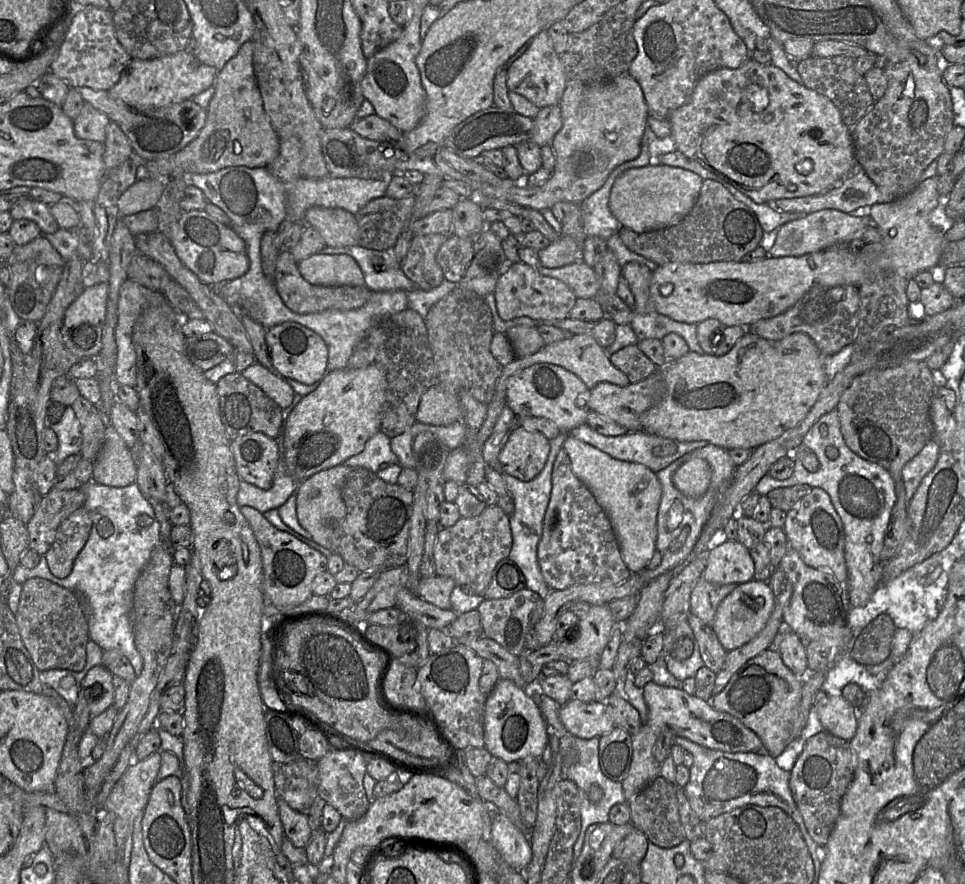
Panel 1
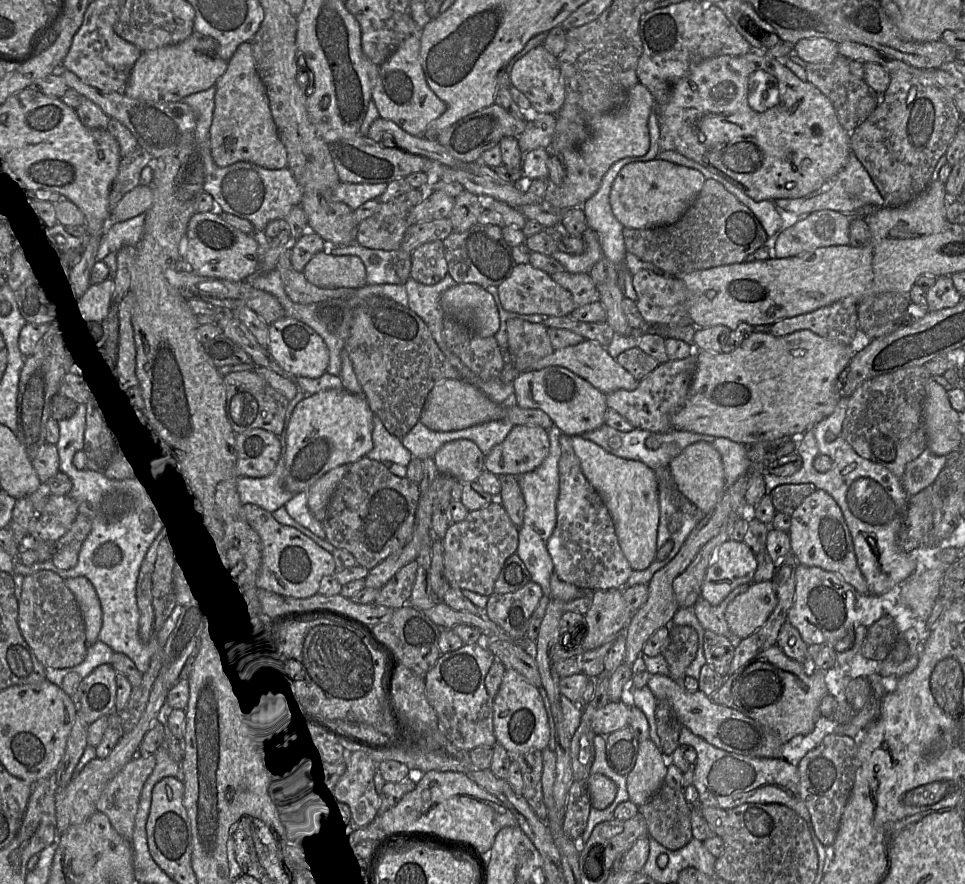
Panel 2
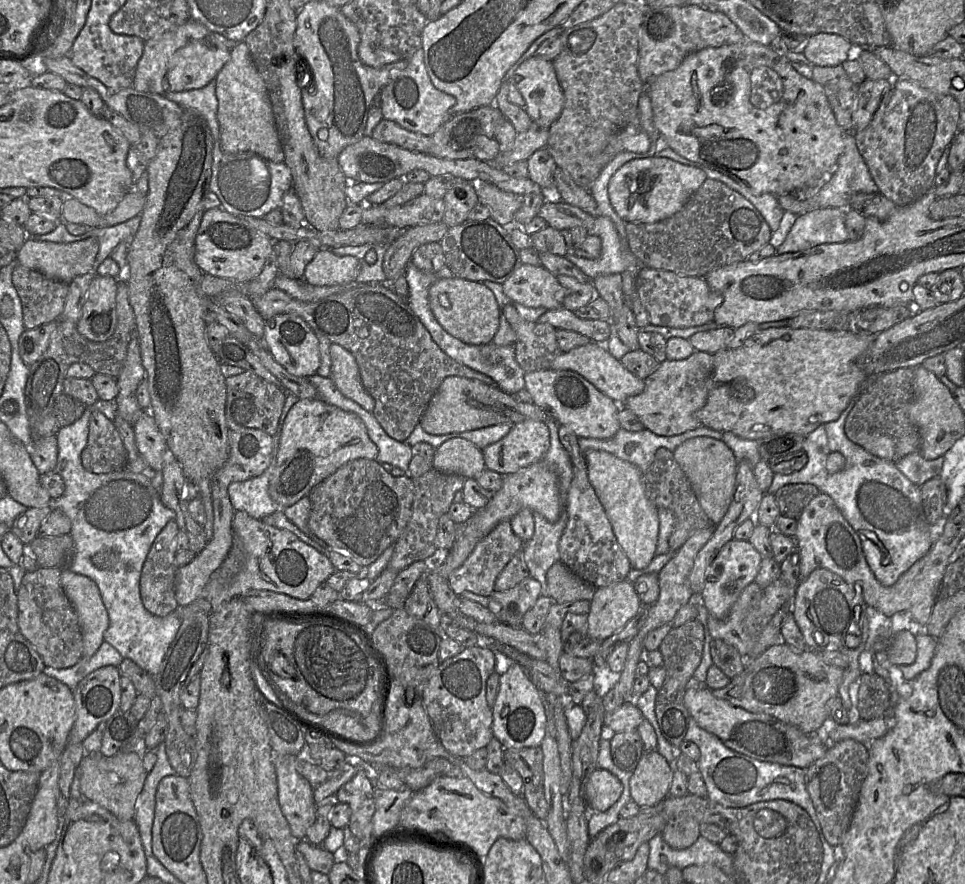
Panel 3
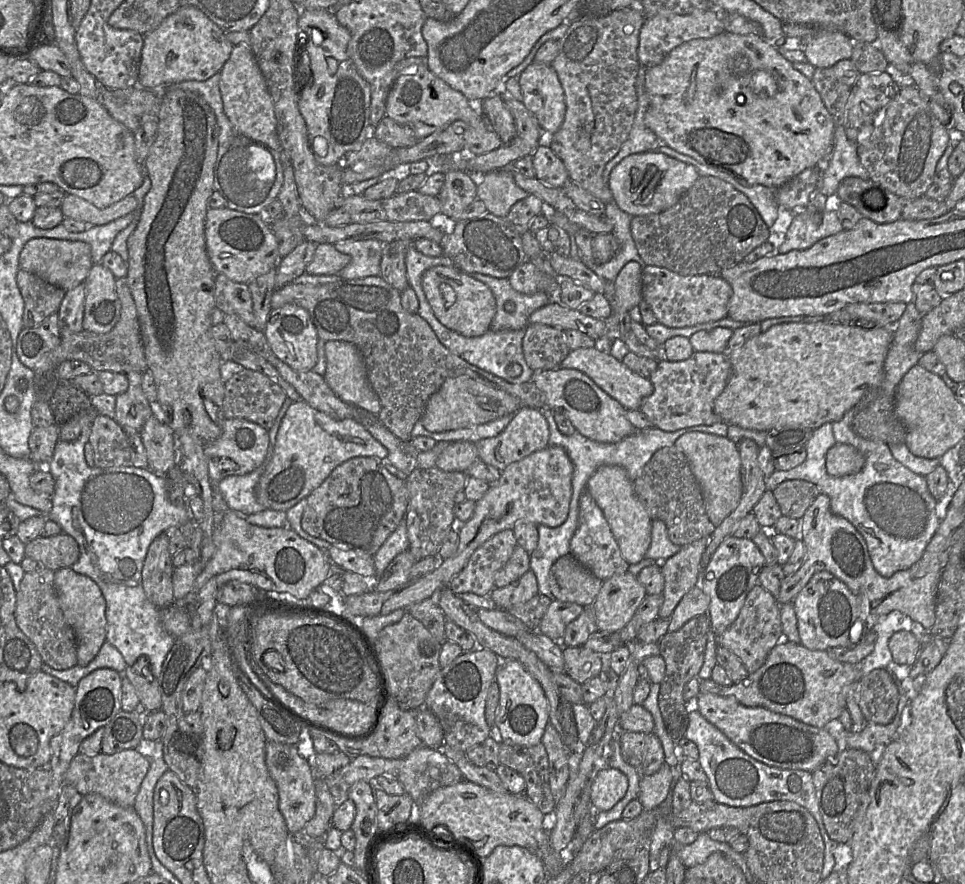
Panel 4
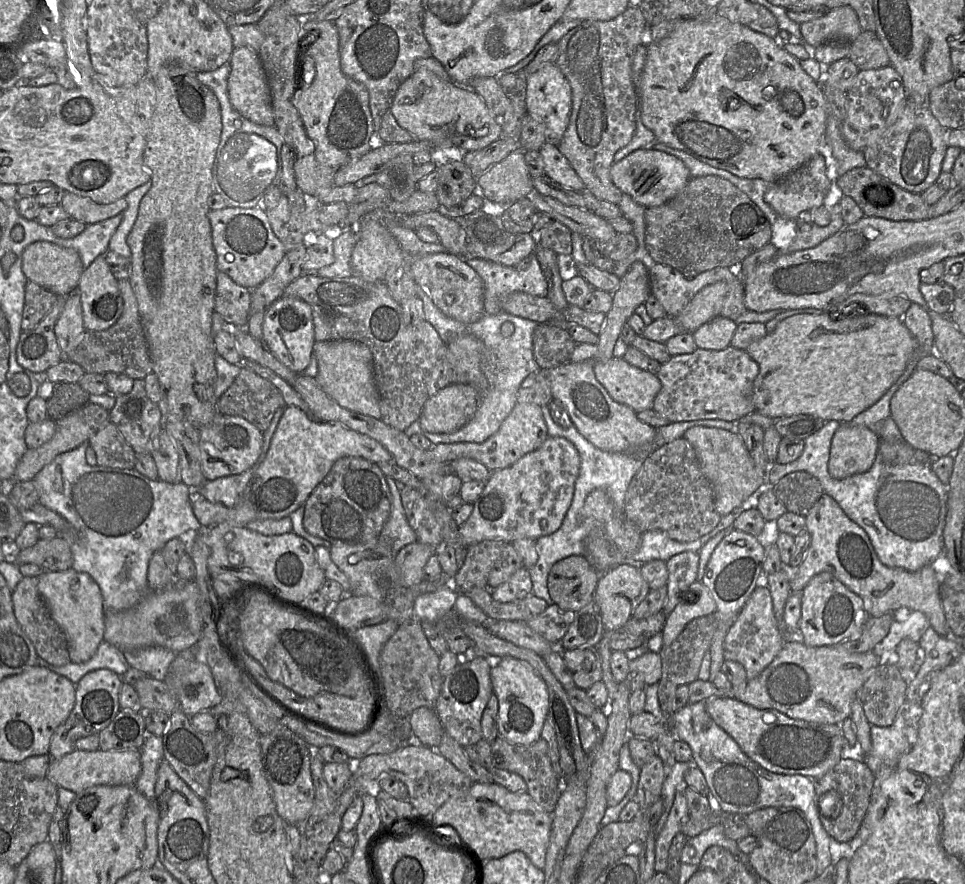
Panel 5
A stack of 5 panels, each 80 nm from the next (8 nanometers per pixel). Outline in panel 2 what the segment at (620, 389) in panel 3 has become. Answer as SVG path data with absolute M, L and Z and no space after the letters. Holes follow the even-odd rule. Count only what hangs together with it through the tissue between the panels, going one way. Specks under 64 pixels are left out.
M587 339L573 346L554 350L552 354L534 363L530 370L540 370L550 366L559 366L569 369L604 394L609 394L616 390L632 391L639 385L639 381L609 355L605 347Z

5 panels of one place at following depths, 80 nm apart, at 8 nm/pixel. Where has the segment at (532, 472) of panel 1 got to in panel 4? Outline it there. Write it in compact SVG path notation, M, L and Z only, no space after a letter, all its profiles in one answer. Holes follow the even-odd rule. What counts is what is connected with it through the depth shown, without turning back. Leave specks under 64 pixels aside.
M522 407L514 415L507 427L497 436L475 442L481 461L501 472L510 464L521 461L534 452L549 446L549 427L542 414L542 409Z

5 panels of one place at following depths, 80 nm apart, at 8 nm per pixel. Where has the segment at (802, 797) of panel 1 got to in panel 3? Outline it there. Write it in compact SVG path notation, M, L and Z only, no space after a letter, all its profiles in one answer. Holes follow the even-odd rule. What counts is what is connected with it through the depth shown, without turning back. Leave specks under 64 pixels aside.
M845 739L828 746L824 757L806 770L806 788L815 807L825 839L839 846L847 832L855 811L862 784L868 772L868 750L861 742Z

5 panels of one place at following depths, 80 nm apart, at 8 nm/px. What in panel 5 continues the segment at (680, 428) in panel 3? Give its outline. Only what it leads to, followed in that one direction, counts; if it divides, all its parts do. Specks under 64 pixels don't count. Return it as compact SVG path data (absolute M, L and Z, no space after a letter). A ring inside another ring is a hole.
M729 346L724 350L697 349L690 354L673 356L661 364L657 377L661 389L652 410L670 423L695 420L724 420L735 423L755 413L753 383L758 363L744 350Z

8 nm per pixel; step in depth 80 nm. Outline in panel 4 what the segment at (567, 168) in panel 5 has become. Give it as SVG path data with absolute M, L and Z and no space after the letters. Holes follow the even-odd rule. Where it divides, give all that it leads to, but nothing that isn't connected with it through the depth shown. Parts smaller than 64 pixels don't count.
M548 139L532 153L535 178L551 188L561 189L570 181L563 162L555 155Z

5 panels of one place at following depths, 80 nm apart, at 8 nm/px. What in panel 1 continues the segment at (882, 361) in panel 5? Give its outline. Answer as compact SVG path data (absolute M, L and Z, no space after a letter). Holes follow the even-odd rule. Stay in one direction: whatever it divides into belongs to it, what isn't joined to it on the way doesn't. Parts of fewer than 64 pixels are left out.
M804 332L781 340L746 333L722 356L689 351L658 367L664 376L664 395L641 415L640 430L676 441L704 440L725 449L755 449L807 416L828 384L824 359Z

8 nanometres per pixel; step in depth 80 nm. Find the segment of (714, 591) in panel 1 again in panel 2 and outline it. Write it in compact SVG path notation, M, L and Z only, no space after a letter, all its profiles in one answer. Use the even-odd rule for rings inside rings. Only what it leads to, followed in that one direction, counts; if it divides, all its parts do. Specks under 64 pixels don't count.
M744 583L733 589L728 596L718 605L712 605L702 597L695 602L693 610L705 630L713 631L734 641L728 623L725 619L725 610L729 603L739 594L749 588L750 583Z

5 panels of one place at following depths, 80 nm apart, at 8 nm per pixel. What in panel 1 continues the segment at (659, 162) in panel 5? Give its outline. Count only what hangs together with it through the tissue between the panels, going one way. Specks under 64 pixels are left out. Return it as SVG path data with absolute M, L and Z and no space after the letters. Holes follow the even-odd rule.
M653 162L628 169L615 180L610 191L609 208L623 227L637 233L670 227L682 221L691 211L702 183L701 176L690 170Z

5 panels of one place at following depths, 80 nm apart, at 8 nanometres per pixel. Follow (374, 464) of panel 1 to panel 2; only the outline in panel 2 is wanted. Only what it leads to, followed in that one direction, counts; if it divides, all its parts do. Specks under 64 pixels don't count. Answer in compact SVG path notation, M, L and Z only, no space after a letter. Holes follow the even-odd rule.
M376 415L373 417L372 441L373 448L365 456L368 459L381 463L392 462L405 467L413 459L412 454L403 446L401 440L391 435Z

